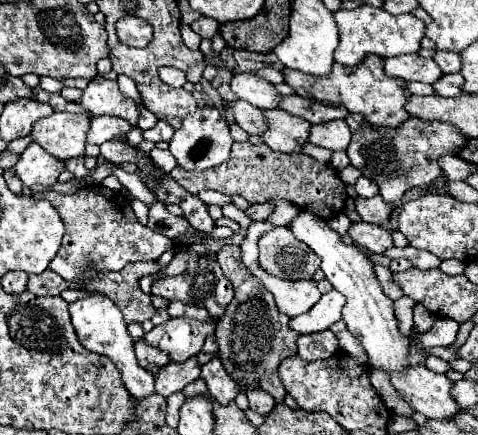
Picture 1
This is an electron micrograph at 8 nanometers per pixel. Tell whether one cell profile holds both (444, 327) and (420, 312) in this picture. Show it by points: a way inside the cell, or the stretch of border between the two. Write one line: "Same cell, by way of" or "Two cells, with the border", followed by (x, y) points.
Two cells, with the border (414, 329), (417, 329), (419, 332), (428, 332), (435, 325), (436, 317)

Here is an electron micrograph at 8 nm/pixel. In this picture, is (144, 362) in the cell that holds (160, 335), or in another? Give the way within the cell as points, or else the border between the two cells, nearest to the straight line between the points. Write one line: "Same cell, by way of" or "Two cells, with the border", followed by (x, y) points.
Two cells, with the border (143, 339), (147, 344), (166, 352), (170, 361)

